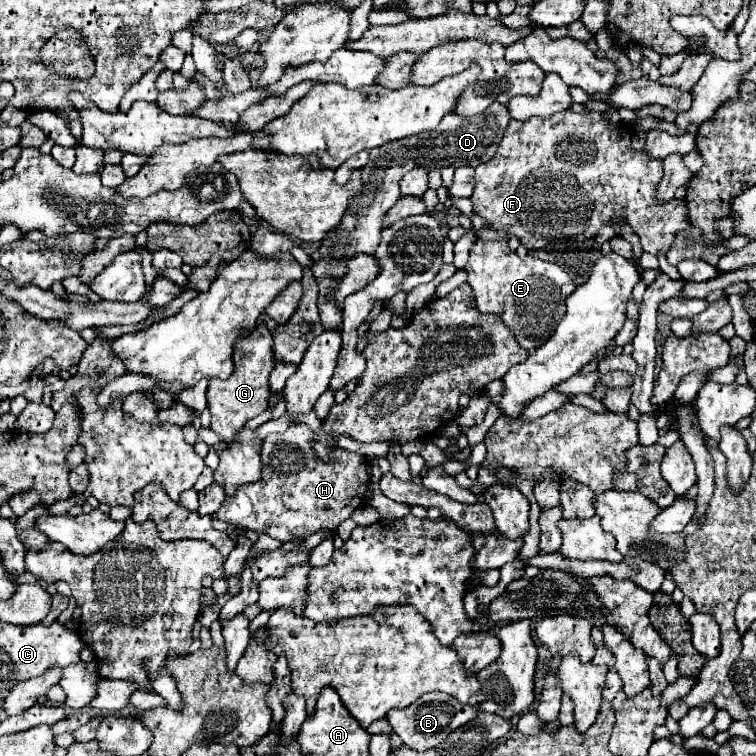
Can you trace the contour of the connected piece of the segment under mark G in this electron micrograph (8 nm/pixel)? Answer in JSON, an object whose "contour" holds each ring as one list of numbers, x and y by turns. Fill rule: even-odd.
{"contour":[[258,325,248,337,238,339,234,347,234,373,228,379,210,379,208,383,208,409,212,413,212,431,226,443,244,427,246,421,260,415,268,407,270,387,268,375,272,371,272,333,266,325]]}

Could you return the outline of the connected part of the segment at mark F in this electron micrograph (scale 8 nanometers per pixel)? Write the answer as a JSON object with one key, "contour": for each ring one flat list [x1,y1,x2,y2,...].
{"contour":[[572,109,564,111,564,113,556,113,548,119,542,119,542,117,532,117,528,121,512,121,506,131,504,131,504,137,498,145,498,151,492,159,488,159,488,163,482,163,480,167,476,167,476,187,474,187,474,195,470,197,472,201,472,207,474,207,474,213,480,215,482,219,488,221,490,229,492,231,502,231,502,233,512,233,520,239,522,245,526,245,528,249,540,249,540,247,548,247,552,243,558,243,562,239,576,239,576,241,584,241,584,239,590,239,598,233,600,225,602,223,614,223,614,221,628,221,634,229,634,233,640,237,640,243,644,247,646,253,652,253,656,255,658,251,668,251,672,241,674,241,674,235,688,227,688,209,686,209,686,203,684,199,672,199,664,205,656,203,656,189,658,189,658,183,660,183,660,177,662,177,662,161,656,161,656,159,650,159,646,157,644,153,640,151,632,151,630,149,630,135,632,135,632,129,630,127,612,127,610,121,600,115,600,113,590,113,590,115,578,115,574,113]]}

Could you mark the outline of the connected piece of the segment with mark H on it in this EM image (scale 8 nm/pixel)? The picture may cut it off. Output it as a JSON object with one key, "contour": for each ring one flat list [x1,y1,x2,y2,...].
{"contour":[[304,423,292,425,286,433,266,437,262,443,260,457,262,457,260,481,238,487,236,493,222,503,222,507,214,513,214,517,232,525,248,527,256,533,268,533,278,541,292,541,294,537,306,539,308,535,320,529,338,527,364,501,368,481,370,481,366,459,358,453,338,453,336,449,332,449,332,463,320,463,320,459,316,459,316,451,312,451,312,431]]}

